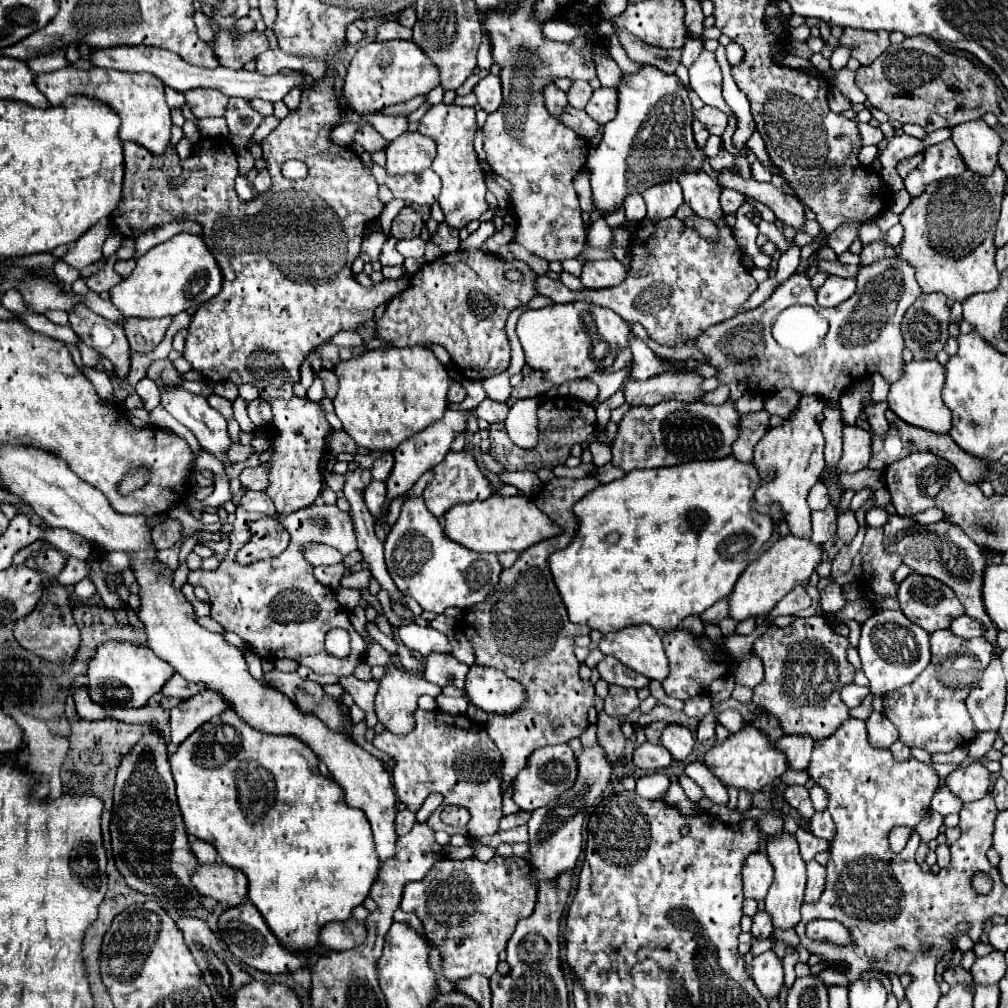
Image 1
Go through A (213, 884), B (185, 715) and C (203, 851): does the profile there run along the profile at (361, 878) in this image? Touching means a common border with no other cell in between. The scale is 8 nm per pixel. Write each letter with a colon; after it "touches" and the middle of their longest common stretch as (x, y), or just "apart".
A: touches (242, 872)
B: touches (201, 724)
C: touches (207, 843)

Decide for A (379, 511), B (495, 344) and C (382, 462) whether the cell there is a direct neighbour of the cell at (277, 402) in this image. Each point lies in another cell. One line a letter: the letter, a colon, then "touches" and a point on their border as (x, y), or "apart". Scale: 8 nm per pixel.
A: apart
B: touches (400, 291)
C: apart

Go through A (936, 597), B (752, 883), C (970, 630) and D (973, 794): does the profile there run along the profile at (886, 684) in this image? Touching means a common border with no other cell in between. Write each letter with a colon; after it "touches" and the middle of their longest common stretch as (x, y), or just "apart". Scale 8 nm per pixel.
A: touches (915, 623)
B: apart
C: apart
D: apart

